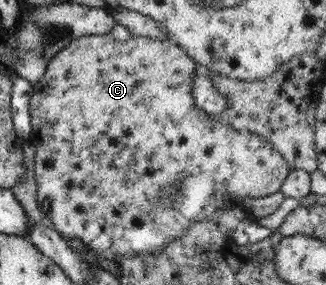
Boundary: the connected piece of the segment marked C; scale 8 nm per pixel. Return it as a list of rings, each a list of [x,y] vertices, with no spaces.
[[[108,33],[77,37],[47,63],[41,80],[34,84],[29,98],[30,134],[26,139],[35,147],[33,171],[35,171],[34,179],[37,184],[38,208],[50,219],[53,229],[57,233],[69,238],[80,239],[87,252],[90,251],[100,260],[113,261],[115,256],[161,250],[165,244],[179,236],[183,230],[191,228],[193,222],[201,220],[216,222],[215,210],[223,208],[223,204],[229,204],[239,210],[236,203],[239,197],[263,197],[280,191],[280,186],[288,174],[289,167],[271,143],[255,133],[235,131],[223,120],[209,121],[207,113],[195,106],[190,81],[199,72],[193,61],[171,40],[164,40],[161,43],[151,37],[131,35],[127,41],[114,41]]]

